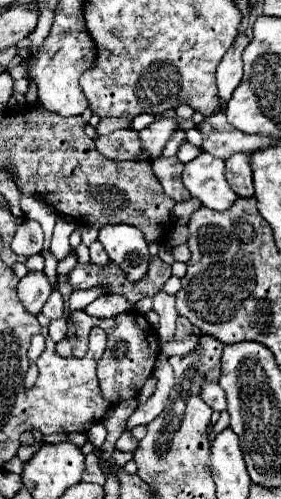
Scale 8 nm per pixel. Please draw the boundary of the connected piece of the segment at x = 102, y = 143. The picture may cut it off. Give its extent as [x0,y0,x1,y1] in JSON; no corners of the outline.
[97,129,143,161]

